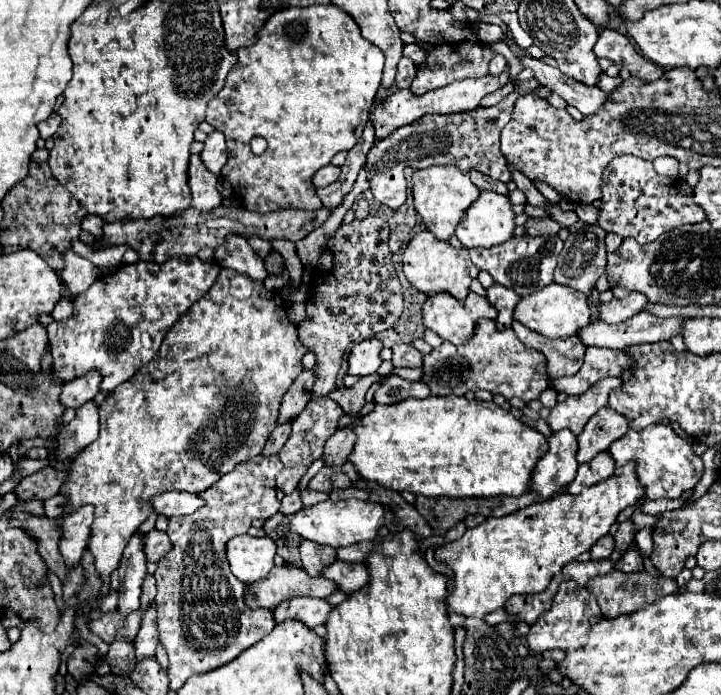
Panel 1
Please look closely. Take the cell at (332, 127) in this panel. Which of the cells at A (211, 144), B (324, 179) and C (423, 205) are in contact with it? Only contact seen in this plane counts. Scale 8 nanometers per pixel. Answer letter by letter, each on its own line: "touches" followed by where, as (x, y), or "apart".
A: touches (227, 151)
B: touches (315, 173)
C: apart

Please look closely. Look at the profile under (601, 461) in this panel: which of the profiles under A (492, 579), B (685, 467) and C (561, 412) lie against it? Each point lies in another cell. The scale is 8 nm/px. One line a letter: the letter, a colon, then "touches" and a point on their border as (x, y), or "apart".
A: touches (587, 486)
B: touches (613, 461)
C: apart

